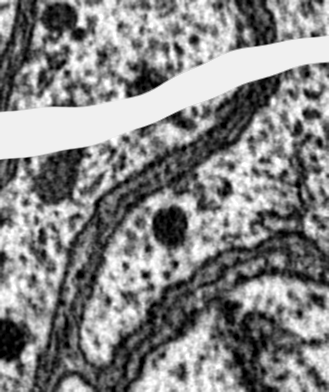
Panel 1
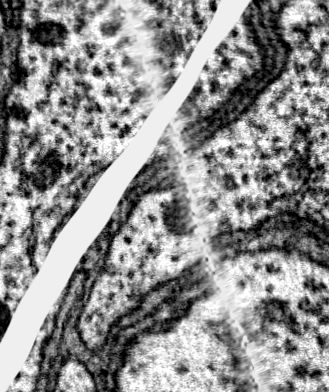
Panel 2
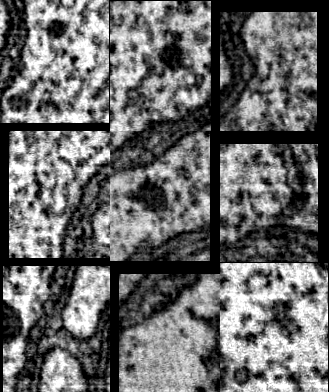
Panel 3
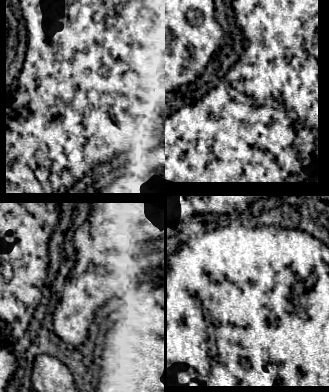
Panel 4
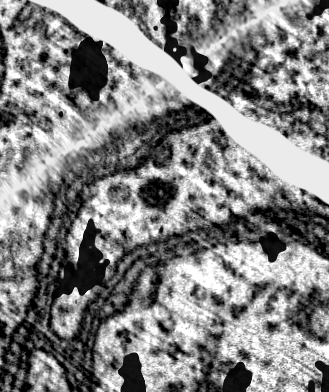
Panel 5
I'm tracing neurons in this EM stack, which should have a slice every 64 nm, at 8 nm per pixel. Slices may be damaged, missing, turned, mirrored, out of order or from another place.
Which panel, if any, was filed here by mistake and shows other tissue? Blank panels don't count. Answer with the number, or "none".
none

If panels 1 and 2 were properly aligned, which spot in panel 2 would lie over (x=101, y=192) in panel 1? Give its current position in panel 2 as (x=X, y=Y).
(x=90, y=177)

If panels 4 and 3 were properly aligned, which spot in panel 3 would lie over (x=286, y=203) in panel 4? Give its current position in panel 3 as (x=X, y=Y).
(x=273, y=229)

